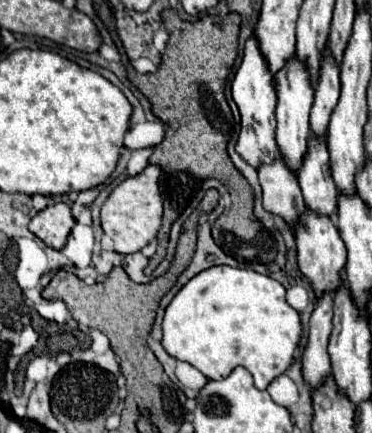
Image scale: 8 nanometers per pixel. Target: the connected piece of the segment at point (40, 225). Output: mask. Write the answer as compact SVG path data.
M54 203L54 205L48 205L46 209L38 211L36 217L32 217L28 227L48 247L62 249L66 245L70 229L74 227L74 217L72 217L68 205Z

